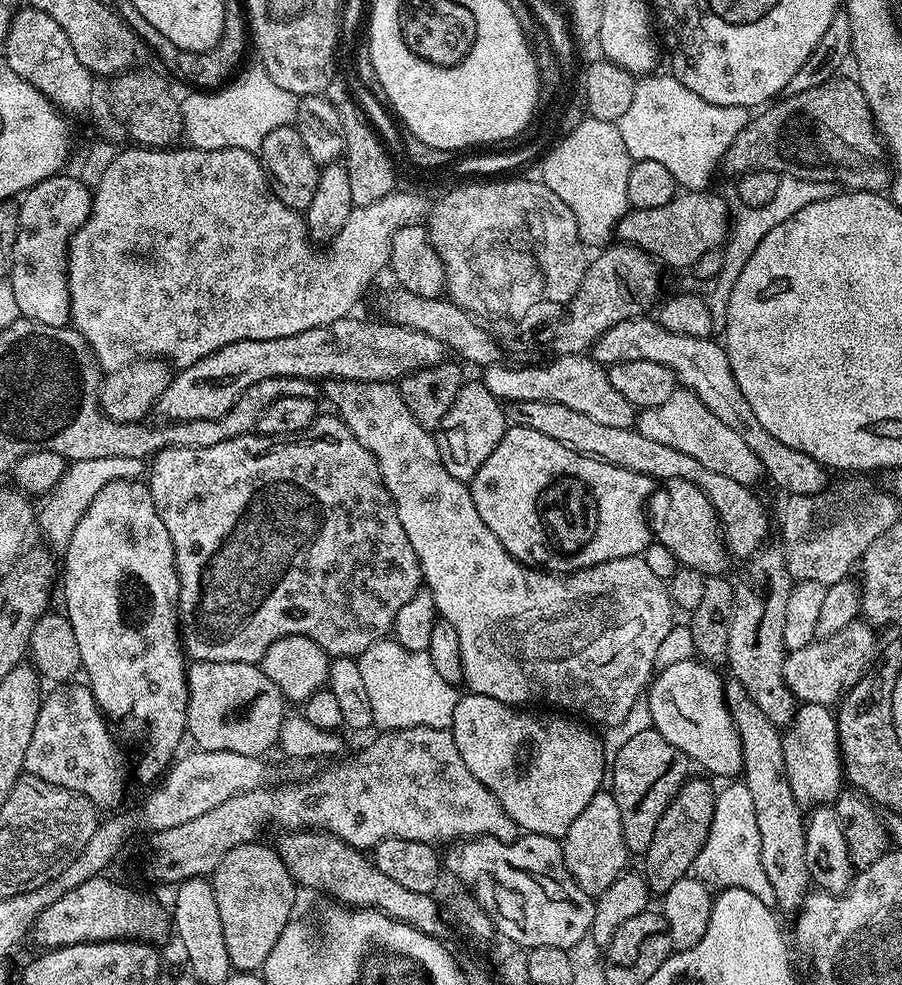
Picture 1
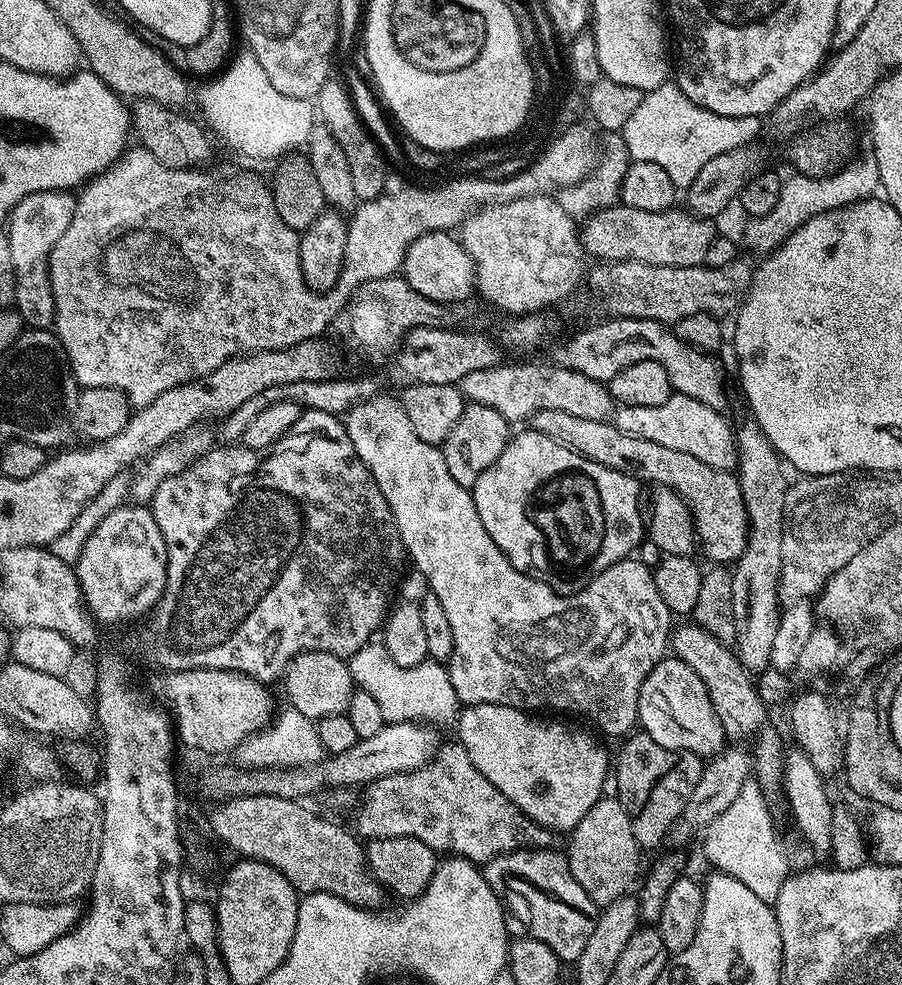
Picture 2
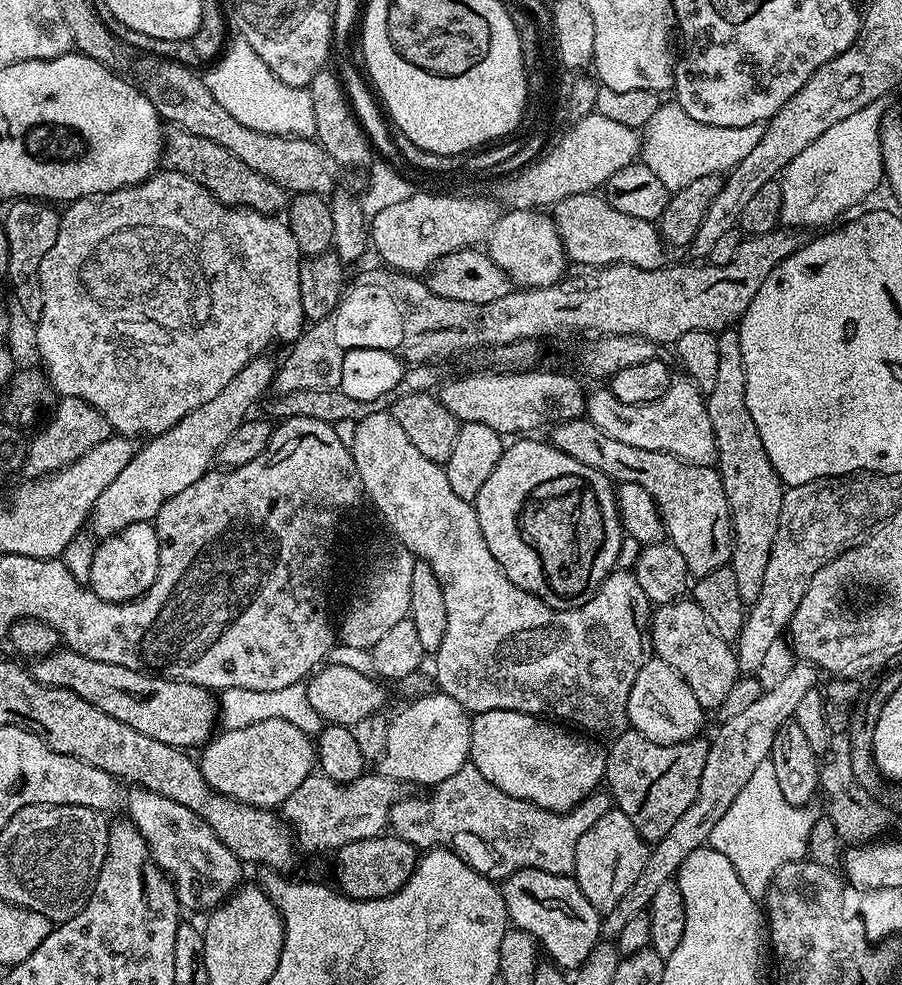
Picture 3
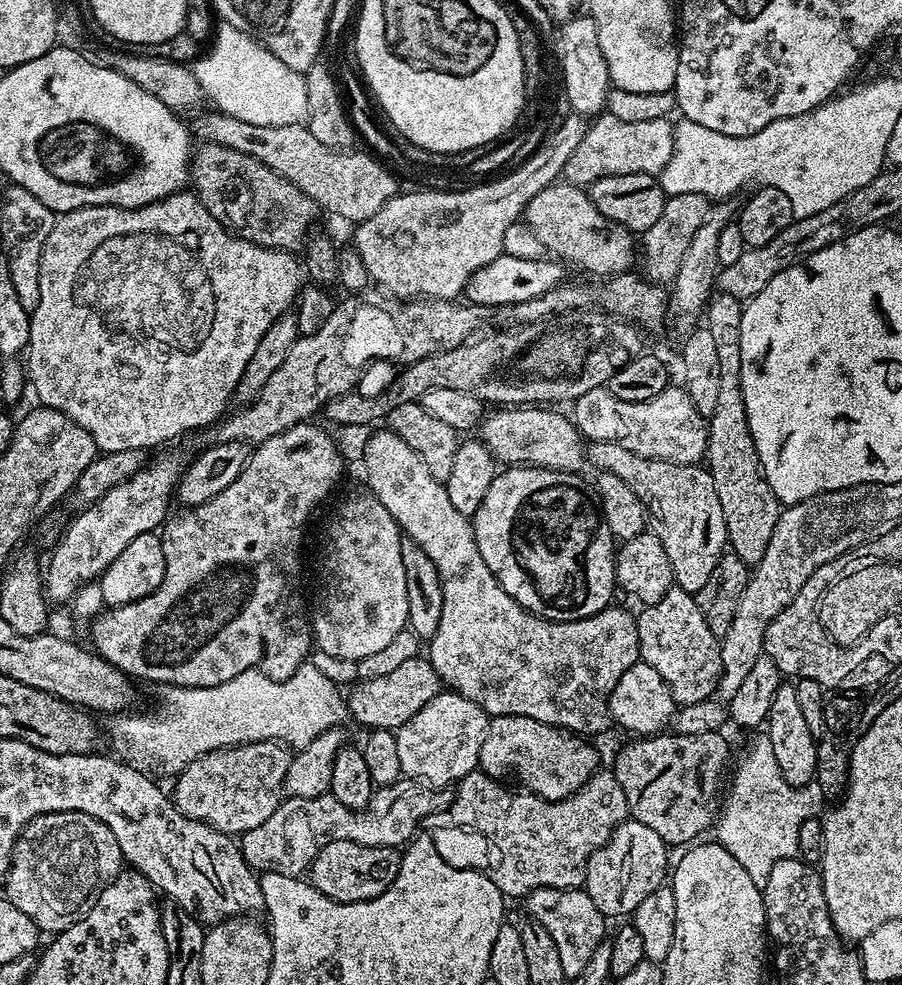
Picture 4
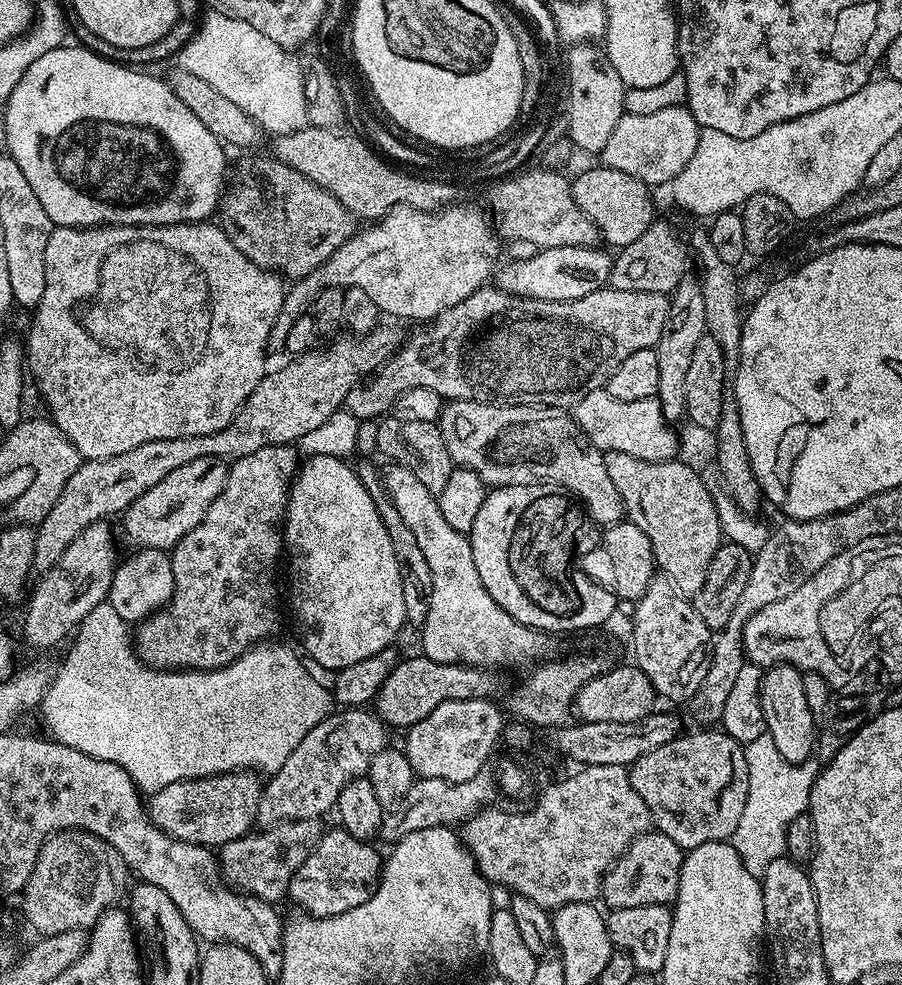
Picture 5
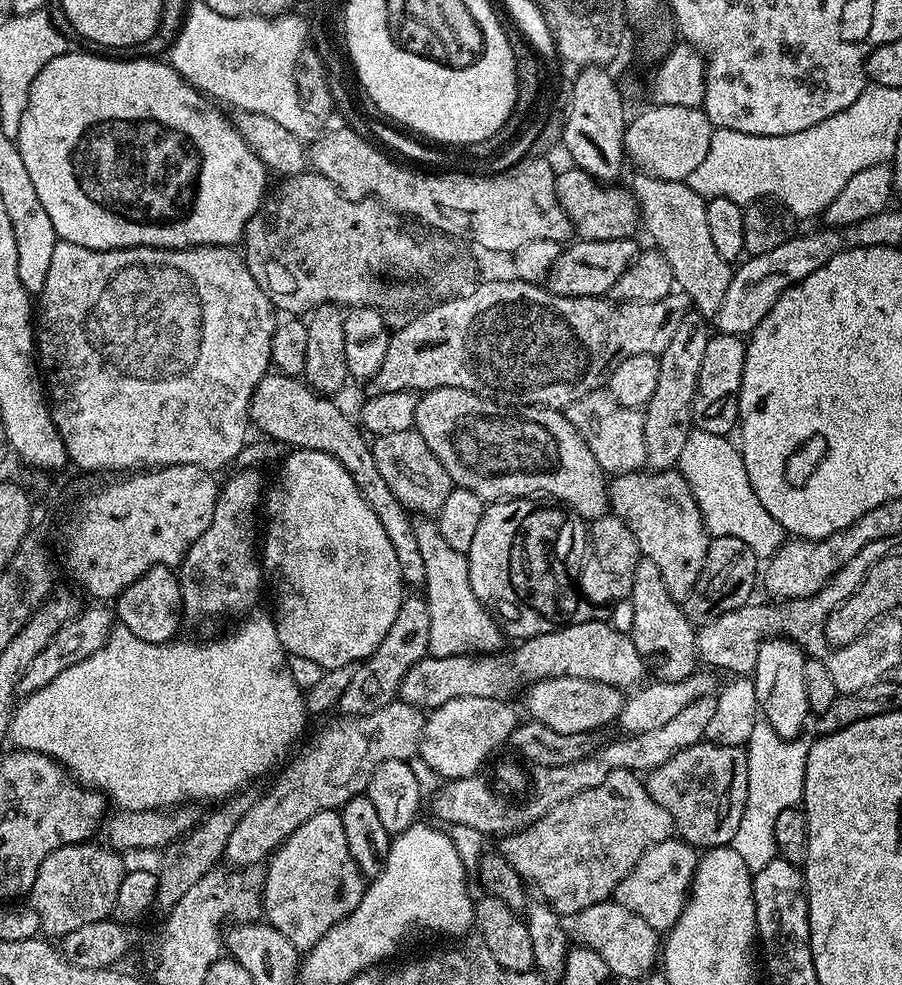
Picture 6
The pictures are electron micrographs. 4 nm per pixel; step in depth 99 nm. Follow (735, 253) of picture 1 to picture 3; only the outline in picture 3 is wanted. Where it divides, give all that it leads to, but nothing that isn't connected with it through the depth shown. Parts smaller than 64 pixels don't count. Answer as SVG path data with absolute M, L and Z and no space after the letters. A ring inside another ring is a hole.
M874 103L850 114L850 118L842 118L842 122L834 122L826 134L814 138L814 142L810 142L798 158L785 166L779 177L782 190L781 225L801 230L831 225L841 219L839 216L843 212L862 203L882 184L884 163L880 149L880 107L879 103Z

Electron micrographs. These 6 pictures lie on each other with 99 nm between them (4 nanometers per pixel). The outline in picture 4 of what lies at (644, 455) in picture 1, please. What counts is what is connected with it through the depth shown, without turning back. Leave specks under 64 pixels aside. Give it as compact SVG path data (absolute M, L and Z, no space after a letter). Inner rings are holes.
M597 440L587 445L586 460L596 470L622 478L643 502L647 523L666 549L666 558L670 558L675 587L693 594L702 590L714 566L718 566L718 558L722 558L728 548L726 518L722 518L718 490L714 490L714 478L707 467L642 458L634 454L634 450L618 446L618 442Z

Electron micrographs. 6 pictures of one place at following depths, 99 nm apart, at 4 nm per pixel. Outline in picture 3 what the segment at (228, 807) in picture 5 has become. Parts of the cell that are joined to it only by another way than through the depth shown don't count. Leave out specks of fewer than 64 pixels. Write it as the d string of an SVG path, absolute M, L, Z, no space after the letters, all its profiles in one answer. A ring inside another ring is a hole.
M278 718L221 731L203 745L200 754L202 778L214 791L255 808L273 810L284 805L306 777L313 775L318 764L313 737Z

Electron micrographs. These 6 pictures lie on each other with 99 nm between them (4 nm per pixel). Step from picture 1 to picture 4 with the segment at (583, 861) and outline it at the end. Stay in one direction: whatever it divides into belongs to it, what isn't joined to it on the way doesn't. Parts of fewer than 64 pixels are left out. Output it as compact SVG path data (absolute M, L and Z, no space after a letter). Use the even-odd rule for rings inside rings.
M631 818L623 820L614 830L614 834L594 854L590 854L590 862L586 866L586 878L584 879L583 892L598 906L598 910L605 918L612 916L631 917L636 907L654 890L658 890L665 883L670 872L670 860L668 864L669 845L665 844L662 838L658 838L655 830L650 830L650 826L642 826L642 822Z

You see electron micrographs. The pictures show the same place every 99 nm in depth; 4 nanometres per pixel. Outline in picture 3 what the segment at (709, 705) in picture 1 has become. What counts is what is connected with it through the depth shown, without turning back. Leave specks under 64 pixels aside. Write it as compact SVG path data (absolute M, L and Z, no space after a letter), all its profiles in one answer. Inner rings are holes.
M650 658L638 670L634 686L630 686L628 699L628 723L635 731L659 744L681 744L693 741L701 735L706 709L694 698L694 690L666 662Z

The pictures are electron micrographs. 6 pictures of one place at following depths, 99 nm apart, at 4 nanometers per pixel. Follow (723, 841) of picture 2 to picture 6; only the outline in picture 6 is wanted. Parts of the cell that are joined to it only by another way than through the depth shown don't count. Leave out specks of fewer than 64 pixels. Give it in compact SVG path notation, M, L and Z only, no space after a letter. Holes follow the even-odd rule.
M757 722L750 733L746 745L748 754L748 793L746 794L746 806L742 810L742 822L738 822L738 831L732 839L731 848L738 850L742 862L754 874L767 866L771 860L777 859L774 846L774 821L782 810L790 810L797 807L804 799L804 775L806 774L806 758L808 757L809 741L803 735L796 736L792 740L782 738L774 726L763 722Z

